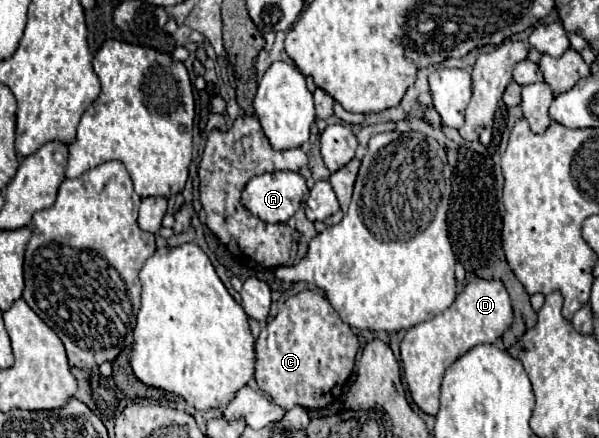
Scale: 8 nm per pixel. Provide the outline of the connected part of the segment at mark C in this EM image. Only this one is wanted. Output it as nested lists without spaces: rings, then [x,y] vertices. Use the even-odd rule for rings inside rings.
[[[306,289],[286,299],[274,321],[258,335],[256,349],[256,383],[276,405],[324,409],[340,397],[342,385],[354,369],[358,339],[322,293]]]

